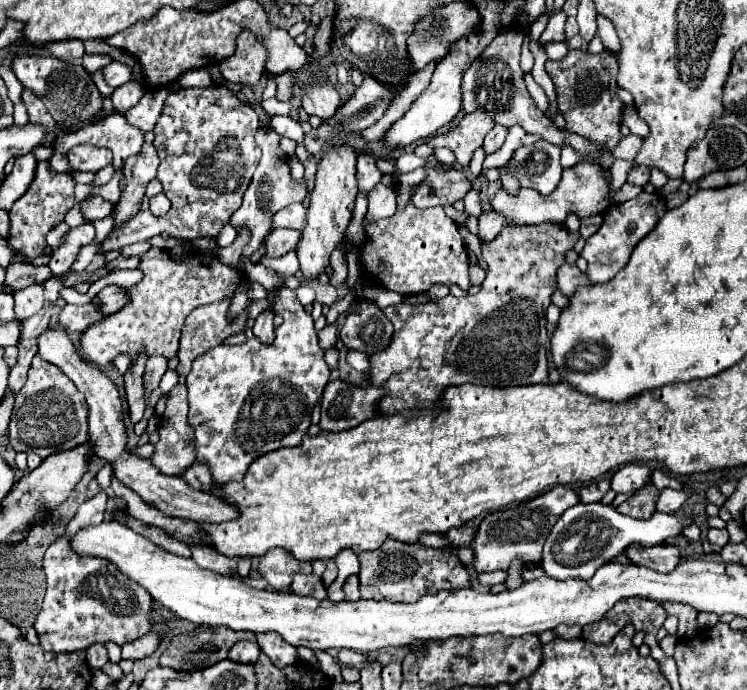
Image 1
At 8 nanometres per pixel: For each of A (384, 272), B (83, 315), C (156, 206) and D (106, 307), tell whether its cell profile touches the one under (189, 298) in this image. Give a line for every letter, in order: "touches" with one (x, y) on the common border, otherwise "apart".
A: apart
B: touches (93, 323)
C: apart
D: touches (121, 307)

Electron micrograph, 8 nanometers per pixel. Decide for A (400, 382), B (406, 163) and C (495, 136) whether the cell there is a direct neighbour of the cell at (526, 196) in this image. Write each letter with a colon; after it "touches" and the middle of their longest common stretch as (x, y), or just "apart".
A: touches (537, 223)
B: apart
C: apart

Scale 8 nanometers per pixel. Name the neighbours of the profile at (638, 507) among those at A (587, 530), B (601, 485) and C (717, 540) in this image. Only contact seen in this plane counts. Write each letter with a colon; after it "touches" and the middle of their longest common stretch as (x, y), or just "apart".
A: touches (634, 517)
B: apart
C: apart

